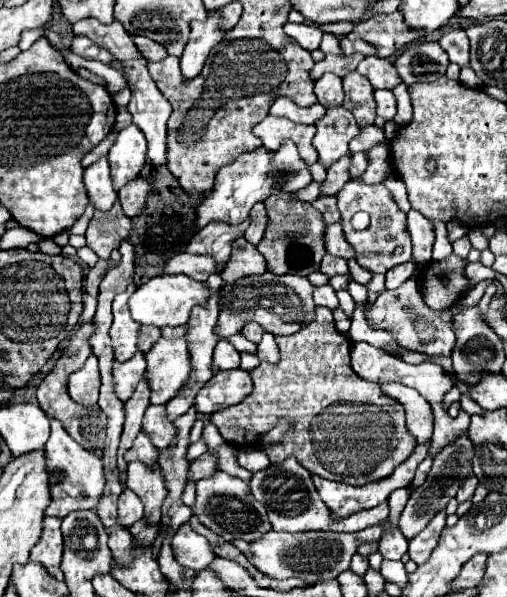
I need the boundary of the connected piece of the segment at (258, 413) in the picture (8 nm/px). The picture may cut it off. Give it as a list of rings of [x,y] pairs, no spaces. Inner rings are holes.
[[[317,307],[315,321],[311,321],[311,325],[305,325],[299,333],[295,333],[291,337],[275,337],[275,341],[281,351],[281,361],[277,365],[261,363],[255,371],[251,371],[251,379],[255,385],[251,397],[247,397],[239,405],[215,411],[209,417],[209,421],[215,423],[215,427],[223,435],[223,439],[235,447],[241,447],[241,445],[251,447],[259,441],[261,435],[265,435],[267,431],[271,431],[277,425],[277,419],[289,419],[291,421],[291,431],[287,433],[289,437],[283,437],[279,443],[267,445],[263,449],[271,463],[279,463],[279,461],[287,459],[289,455],[295,455],[307,471],[311,471],[313,475],[319,475],[323,479],[329,479],[329,481],[365,485],[365,483],[387,479],[395,471],[395,467],[401,465],[413,453],[415,439],[405,427],[403,405],[399,405],[395,399],[383,395],[383,391],[379,389],[377,383],[363,381],[351,369],[351,359],[349,359],[351,341],[349,341],[349,337],[345,337],[343,333],[339,333],[335,329],[333,313],[329,309]],[[341,405],[377,405],[377,407],[385,409],[385,413],[389,415],[389,421],[377,421],[377,427],[369,427],[369,423],[361,423],[361,421],[339,421],[339,419],[335,419],[339,415],[333,415],[333,413],[339,413],[341,409],[337,409],[337,407],[341,407]]]

